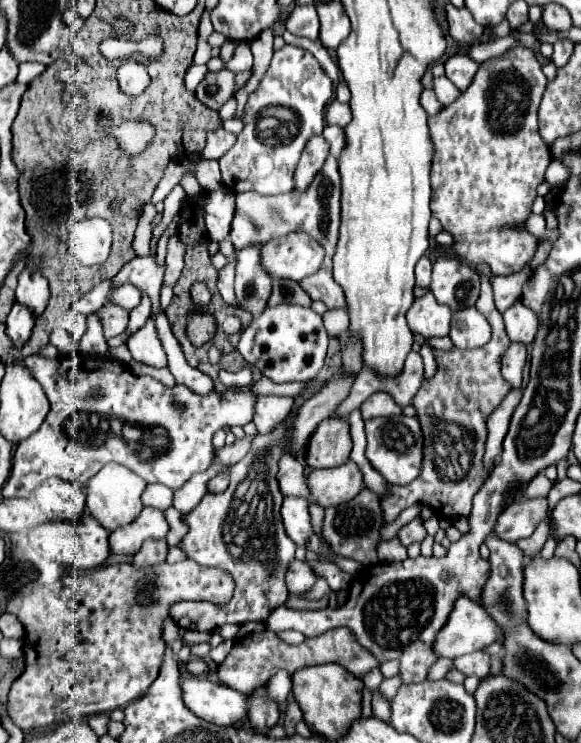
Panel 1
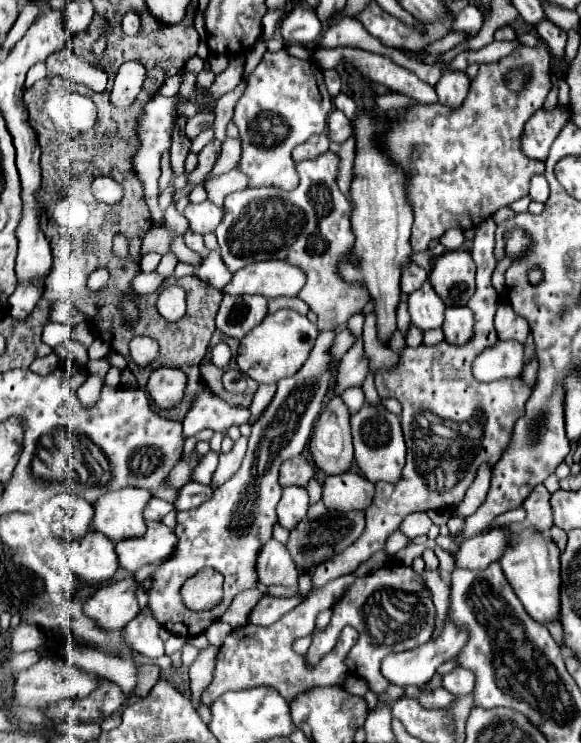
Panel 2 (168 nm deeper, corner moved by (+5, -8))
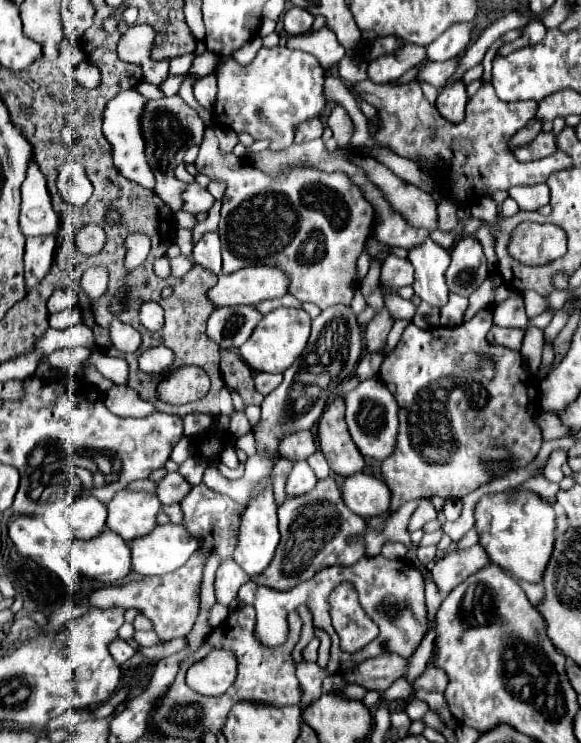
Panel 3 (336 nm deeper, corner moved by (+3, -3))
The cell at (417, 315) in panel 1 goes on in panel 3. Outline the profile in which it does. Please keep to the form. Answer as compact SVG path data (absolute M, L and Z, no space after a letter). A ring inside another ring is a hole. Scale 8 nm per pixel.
M426 239L422 245L410 249L408 259L416 269L414 293L428 305L440 309L448 303L448 287L444 279L444 271L450 265L450 253Z

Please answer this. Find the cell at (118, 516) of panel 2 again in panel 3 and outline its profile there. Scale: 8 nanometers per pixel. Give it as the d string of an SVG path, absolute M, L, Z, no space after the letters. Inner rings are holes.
M118 491L108 507L106 527L118 533L124 541L148 535L156 527L156 513L162 507L156 493L150 491Z

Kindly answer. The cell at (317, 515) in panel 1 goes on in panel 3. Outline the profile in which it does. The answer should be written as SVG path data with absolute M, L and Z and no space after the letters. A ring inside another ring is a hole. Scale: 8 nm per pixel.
M316 451L314 455L310 455L310 457L308 457L308 465L310 465L312 471L316 473L316 479L318 479L318 481L322 481L322 479L326 479L326 477L330 475L330 467L328 467L322 451Z

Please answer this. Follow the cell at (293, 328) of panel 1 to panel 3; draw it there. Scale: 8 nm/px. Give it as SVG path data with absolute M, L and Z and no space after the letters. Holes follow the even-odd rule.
M278 307L264 315L262 323L258 323L258 327L254 329L254 335L250 335L250 339L240 347L240 355L254 371L284 373L298 359L298 355L302 355L308 337L310 337L310 315L304 309Z

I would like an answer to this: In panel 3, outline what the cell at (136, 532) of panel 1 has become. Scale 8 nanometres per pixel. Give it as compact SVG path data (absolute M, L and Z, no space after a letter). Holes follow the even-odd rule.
M158 525L146 537L128 543L132 551L132 571L138 575L164 575L182 567L196 551L196 541L182 525Z

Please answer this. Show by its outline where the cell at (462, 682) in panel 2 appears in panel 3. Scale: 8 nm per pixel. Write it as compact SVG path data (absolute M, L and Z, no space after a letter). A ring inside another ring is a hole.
M438 667L426 669L426 671L414 681L414 687L422 687L422 689L426 689L426 691L444 693L444 691L446 691L446 671L438 669Z

